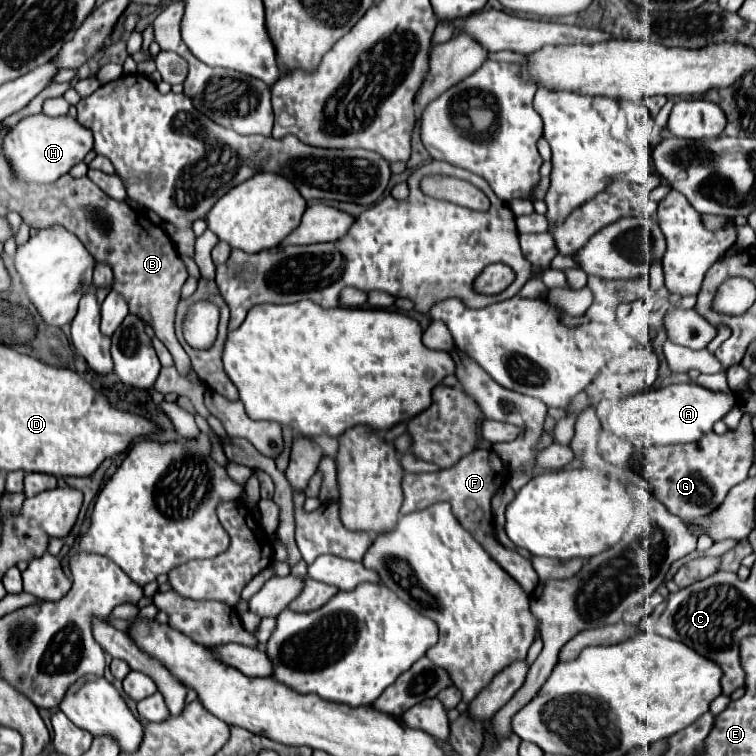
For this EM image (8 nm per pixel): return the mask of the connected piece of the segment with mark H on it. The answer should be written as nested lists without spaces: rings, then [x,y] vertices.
[[[45,113],[23,117],[5,137],[5,157],[9,159],[19,181],[25,183],[53,183],[69,169],[83,161],[93,149],[93,133],[69,115],[49,117]]]

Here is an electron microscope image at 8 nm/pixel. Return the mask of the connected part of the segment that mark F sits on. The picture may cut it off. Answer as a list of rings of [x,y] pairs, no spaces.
[[[477,449],[469,455],[465,455],[455,467],[449,469],[441,469],[437,473],[405,473],[403,477],[403,493],[405,493],[405,501],[401,507],[401,515],[409,515],[413,511],[421,511],[427,509],[435,503],[449,503],[451,511],[455,513],[457,521],[471,531],[471,535],[483,543],[481,547],[487,549],[487,553],[491,555],[493,561],[497,561],[527,593],[531,593],[537,583],[539,577],[531,565],[529,559],[521,557],[519,553],[515,553],[513,549],[507,549],[505,545],[501,545],[497,541],[497,537],[493,535],[493,525],[491,525],[491,499],[493,495],[503,487],[503,477],[507,475],[507,469],[503,467],[503,463],[493,457],[493,451],[487,449]]]

